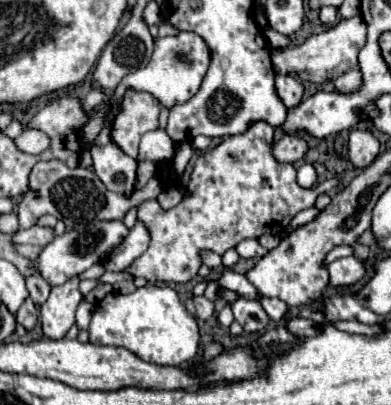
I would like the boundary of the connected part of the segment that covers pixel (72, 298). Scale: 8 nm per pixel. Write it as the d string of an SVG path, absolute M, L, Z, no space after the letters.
M74 276L60 286L52 286L48 300L40 306L40 322L46 338L64 338L74 324L76 308L82 302L78 282L80 280Z

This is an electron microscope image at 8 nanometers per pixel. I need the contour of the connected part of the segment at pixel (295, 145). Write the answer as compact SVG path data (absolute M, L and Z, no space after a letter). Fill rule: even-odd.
M282 136L278 142L274 142L272 146L272 154L276 156L276 160L280 162L296 162L298 158L302 158L306 154L308 146L304 140L300 140L298 136Z

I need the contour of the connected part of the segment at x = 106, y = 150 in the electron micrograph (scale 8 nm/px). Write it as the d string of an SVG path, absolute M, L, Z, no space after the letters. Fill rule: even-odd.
M116 144L92 146L90 154L94 158L94 172L104 182L104 186L122 196L130 196L134 192L136 166L138 162L124 154Z

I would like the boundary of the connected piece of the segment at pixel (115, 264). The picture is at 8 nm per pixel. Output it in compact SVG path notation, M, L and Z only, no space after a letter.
M136 222L134 228L130 230L130 234L124 238L124 242L120 244L120 248L116 252L112 252L112 256L108 256L104 268L108 272L122 272L126 270L136 258L140 258L150 242L150 234L144 228L142 222Z

